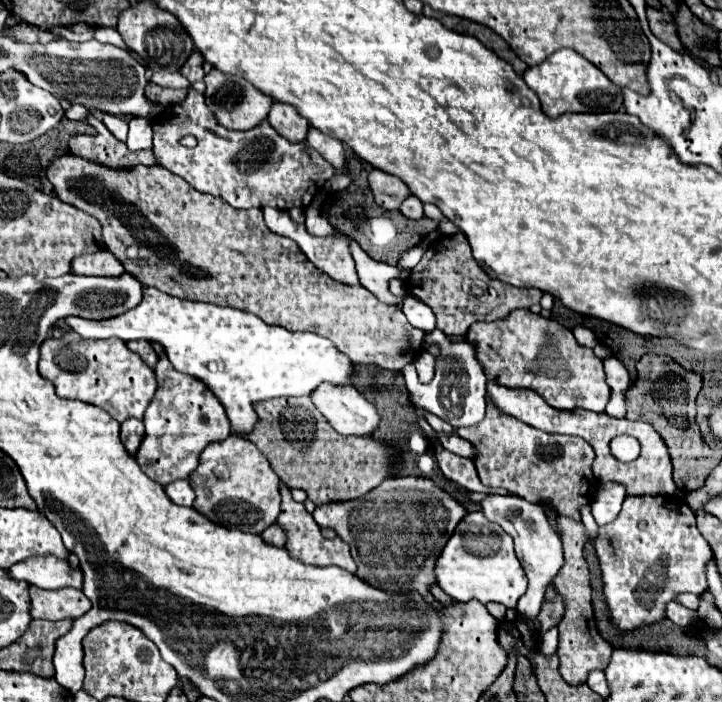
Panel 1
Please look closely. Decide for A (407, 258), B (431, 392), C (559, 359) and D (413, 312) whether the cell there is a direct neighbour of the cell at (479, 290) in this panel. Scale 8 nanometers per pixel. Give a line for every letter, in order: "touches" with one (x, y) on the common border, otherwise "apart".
A: touches (420, 258)
B: touches (444, 332)
C: touches (485, 320)
D: touches (425, 304)

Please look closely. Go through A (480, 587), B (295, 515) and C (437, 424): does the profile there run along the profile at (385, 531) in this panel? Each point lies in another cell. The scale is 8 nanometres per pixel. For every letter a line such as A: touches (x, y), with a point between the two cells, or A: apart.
A: touches (445, 545)
B: touches (349, 550)
C: apart

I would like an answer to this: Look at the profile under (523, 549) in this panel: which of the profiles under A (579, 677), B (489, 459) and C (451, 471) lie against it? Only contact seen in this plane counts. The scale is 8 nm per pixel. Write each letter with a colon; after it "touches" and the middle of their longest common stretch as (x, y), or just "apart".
A: touches (563, 554)
B: touches (526, 500)
C: touches (499, 494)

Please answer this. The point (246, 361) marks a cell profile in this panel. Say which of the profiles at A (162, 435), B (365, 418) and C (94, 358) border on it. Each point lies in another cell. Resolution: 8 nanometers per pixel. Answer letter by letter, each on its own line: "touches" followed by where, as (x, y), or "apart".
A: touches (206, 387)
B: touches (329, 384)
C: touches (97, 338)

